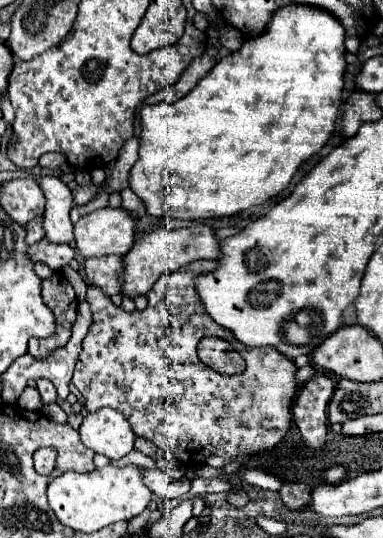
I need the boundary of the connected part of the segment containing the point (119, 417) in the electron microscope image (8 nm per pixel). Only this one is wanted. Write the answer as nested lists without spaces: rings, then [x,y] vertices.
[[[100,408],[98,412],[86,414],[78,432],[80,440],[90,450],[108,456],[110,460],[120,460],[132,452],[136,440],[124,414],[112,408]]]

